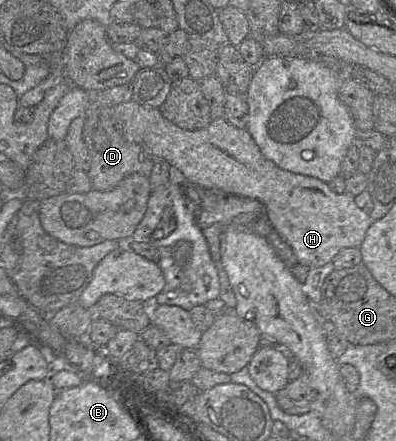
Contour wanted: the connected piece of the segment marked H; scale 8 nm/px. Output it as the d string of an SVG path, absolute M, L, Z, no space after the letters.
M134 100L112 107L92 107L91 101L88 115L109 115L127 141L141 145L155 158L168 161L174 169L174 178L183 178L183 183L195 185L204 194L259 200L265 206L274 230L288 243L299 263L308 268L331 262L342 249L359 248L373 222L370 215L355 204L355 197L346 192L336 194L327 183L315 177L281 169L262 154L247 129L233 126L223 117L212 120L204 128L189 131L166 119L160 109L141 105Z

